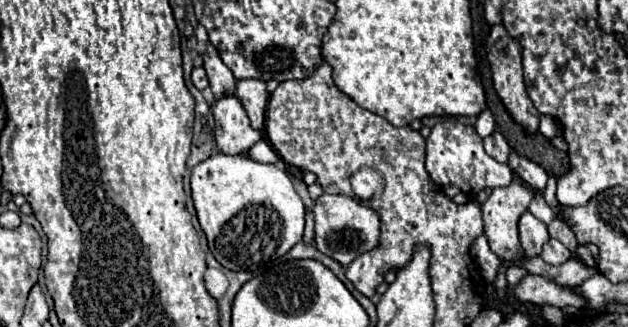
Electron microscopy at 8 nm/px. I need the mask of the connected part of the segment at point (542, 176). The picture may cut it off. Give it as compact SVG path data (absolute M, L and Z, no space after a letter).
M511 152L511 154L509 154L509 166L511 166L511 170L515 170L531 188L535 188L535 190L539 190L539 192L545 190L545 184L547 184L547 178L549 178L549 176L547 176L547 172L545 172L539 164L535 164L535 162L519 156L517 152Z

